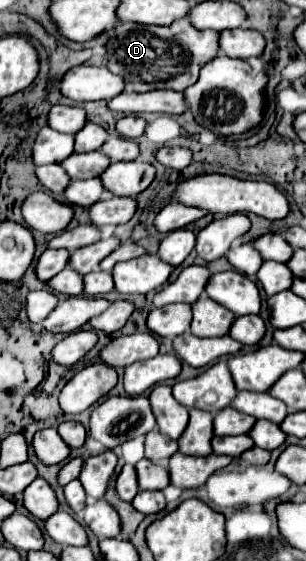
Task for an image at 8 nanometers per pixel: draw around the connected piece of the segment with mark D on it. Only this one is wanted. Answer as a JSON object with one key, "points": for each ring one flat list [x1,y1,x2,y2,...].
{"points":[[189,18,173,22,173,26,133,26,133,22,121,22,115,28,109,44,109,64,107,68,125,78,125,90,147,92,157,88,169,88,183,92,197,82,199,70,217,56,219,52,219,32,197,30]]}

